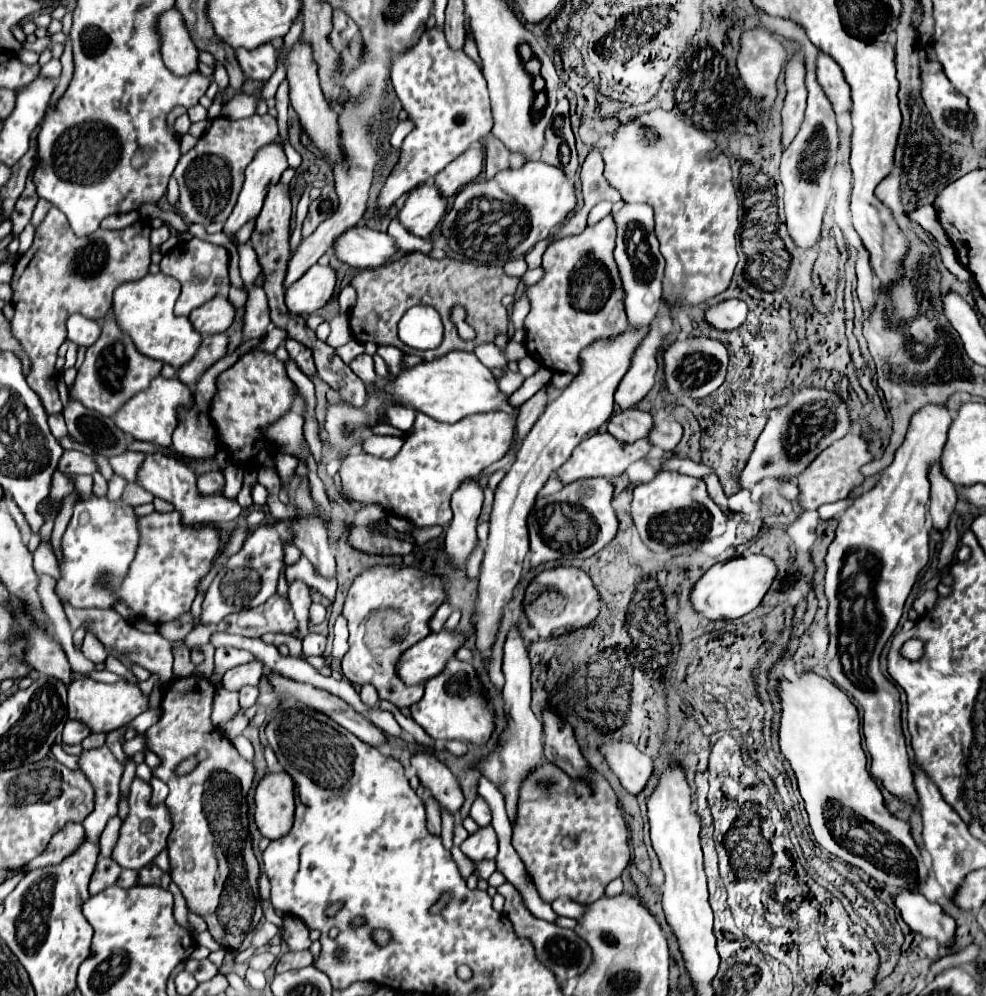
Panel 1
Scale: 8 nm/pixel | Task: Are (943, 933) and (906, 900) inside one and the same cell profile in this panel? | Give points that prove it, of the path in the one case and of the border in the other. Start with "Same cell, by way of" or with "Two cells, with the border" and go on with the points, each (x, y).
Same cell, by way of (921, 921)

